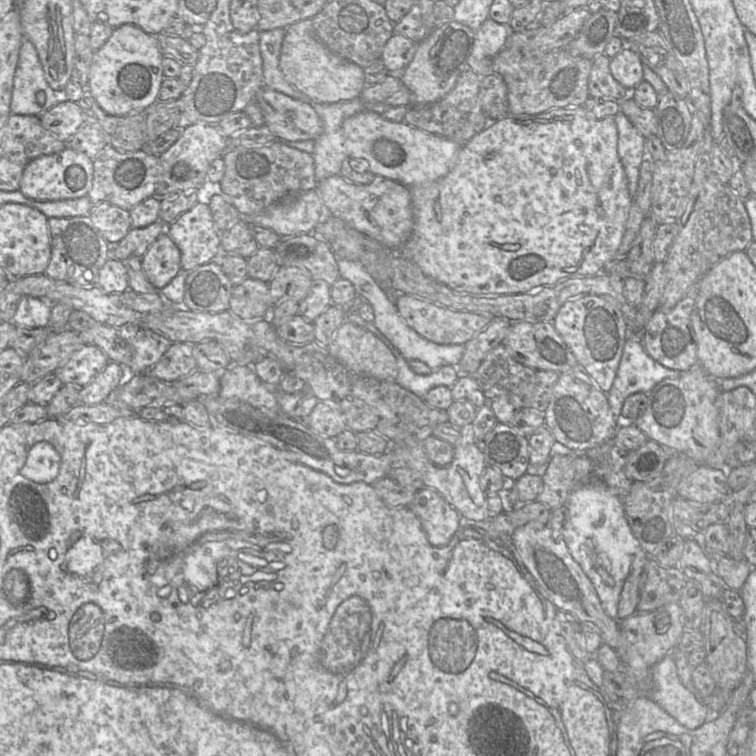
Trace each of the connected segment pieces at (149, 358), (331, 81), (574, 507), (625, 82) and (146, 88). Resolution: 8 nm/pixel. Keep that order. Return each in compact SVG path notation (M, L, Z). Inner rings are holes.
M125 325L128 332L126 332L126 340L133 348L133 357L126 367L128 376L137 373L146 373L153 367L163 356L163 354L171 346L171 341L167 338L148 329L141 329L138 325Z
M311 19L286 28L279 64L288 82L319 103L350 101L360 97L366 86L364 68L330 51L317 38Z
M594 475L593 480L590 482L577 485L570 494L565 509L567 511L567 519L562 538L574 560L581 566L592 582L606 614L613 619L617 619L620 593L631 573L633 558L636 552L642 549L625 517L622 496L612 492L602 480L597 479L596 475Z
M623 48L610 59L610 72L613 78L628 90L635 89L643 79L643 63L637 53Z
M133 24L116 27L106 43L93 54L88 89L100 108L109 115L140 112L158 101L157 95L164 80L163 58L156 36Z

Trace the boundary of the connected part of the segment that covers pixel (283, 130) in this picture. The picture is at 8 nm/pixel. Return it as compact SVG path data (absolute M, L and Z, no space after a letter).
M267 86L255 96L265 125L281 141L315 140L323 132L323 123L314 108L301 100Z

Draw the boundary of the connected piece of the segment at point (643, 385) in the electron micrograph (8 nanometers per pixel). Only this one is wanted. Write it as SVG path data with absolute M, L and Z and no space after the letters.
M638 334L627 339L611 389L606 393L610 408L620 417L625 399L637 392L649 393L662 380L676 378L681 371L667 368L644 349Z

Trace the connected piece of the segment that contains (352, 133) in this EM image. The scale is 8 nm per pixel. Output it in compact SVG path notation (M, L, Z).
M372 111L356 113L342 124L349 158L368 162L370 171L407 187L436 181L453 168L462 145L405 122L393 122Z

